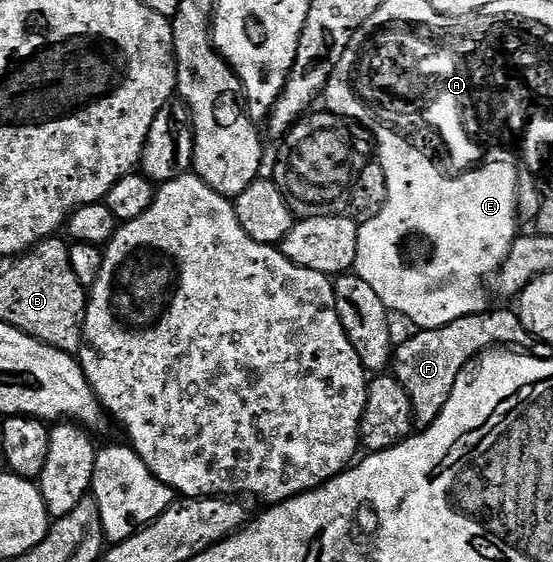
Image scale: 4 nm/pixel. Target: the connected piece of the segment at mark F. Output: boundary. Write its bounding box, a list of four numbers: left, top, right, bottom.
[392,328,466,422]

